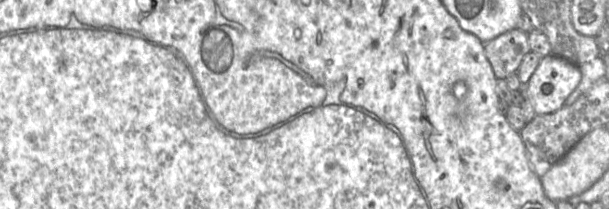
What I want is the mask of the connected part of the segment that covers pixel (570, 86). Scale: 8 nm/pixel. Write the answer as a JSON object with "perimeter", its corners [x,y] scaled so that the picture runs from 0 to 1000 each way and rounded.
{"perimeter":[[[910,263],[890,273],[867,388],[867,435],[880,550],[923,517],[956,378],[952,311]]]}

